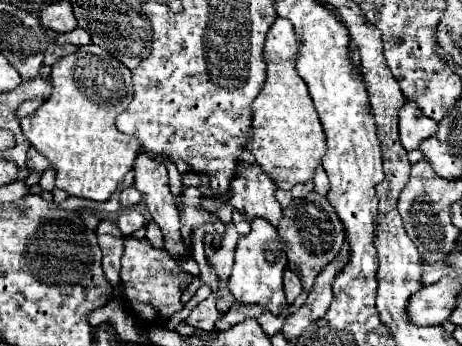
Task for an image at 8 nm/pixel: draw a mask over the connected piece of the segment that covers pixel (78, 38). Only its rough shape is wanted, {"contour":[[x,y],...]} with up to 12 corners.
{"contour":[[82,27],[66,35],[58,35],[56,41],[62,45],[66,43],[76,45],[88,45],[90,35]]}

